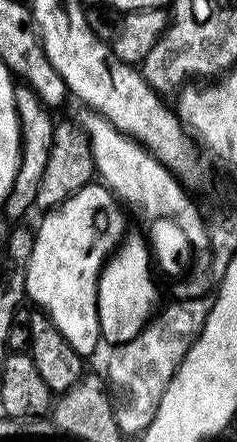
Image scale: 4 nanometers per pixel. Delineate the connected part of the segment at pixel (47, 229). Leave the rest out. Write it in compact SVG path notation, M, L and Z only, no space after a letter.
M92 181L86 184L85 187L79 189L73 196L67 197L58 207L53 210L46 210L41 215L41 224L35 227L35 234L33 237L33 248L31 249L31 257L27 265L27 289L25 294L28 302L34 303L34 308L40 309L44 314L48 315L50 321L55 325L55 329L64 337L71 345L71 349L75 349L78 355L88 357L97 346L102 346L103 340L101 337L101 330L99 329L99 309L97 308L97 282L101 276L101 269L105 266L107 260L116 252L119 244L126 238L127 230L125 231L125 215L122 204L119 202L116 195L114 195L108 187L102 185L100 182Z

